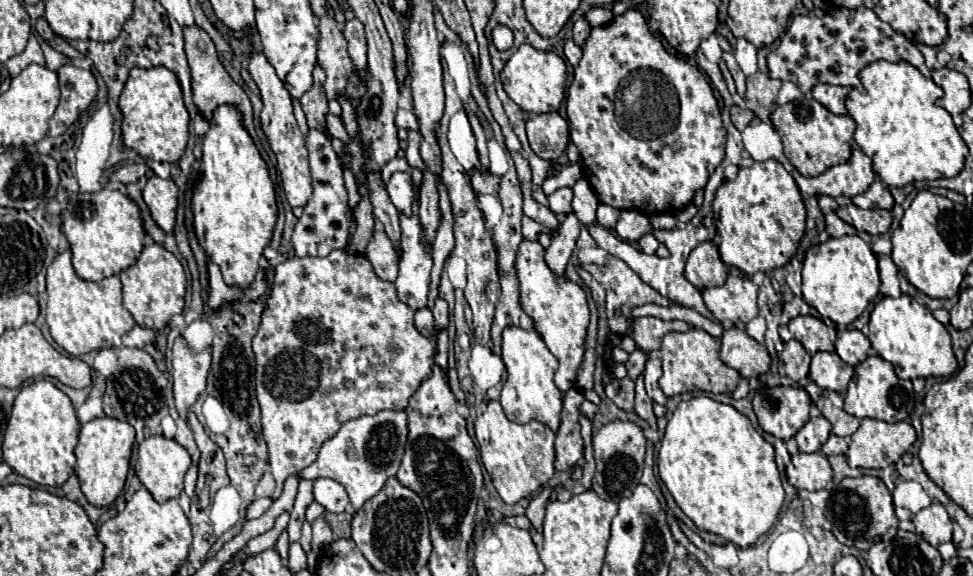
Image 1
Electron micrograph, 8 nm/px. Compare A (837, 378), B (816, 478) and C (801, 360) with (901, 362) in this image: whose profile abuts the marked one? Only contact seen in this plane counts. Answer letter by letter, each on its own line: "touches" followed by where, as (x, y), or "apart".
A: apart
B: apart
C: apart

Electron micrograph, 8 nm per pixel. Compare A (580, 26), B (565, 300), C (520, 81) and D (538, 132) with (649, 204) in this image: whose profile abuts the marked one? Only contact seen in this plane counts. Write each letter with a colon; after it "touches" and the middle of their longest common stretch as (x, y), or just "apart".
A: touches (586, 38)
B: apart
C: touches (564, 98)
D: touches (568, 128)

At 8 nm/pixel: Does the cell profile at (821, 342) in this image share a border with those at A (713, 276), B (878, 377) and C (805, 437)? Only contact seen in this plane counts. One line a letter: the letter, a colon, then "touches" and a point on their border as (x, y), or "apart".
A: apart
B: apart
C: apart

